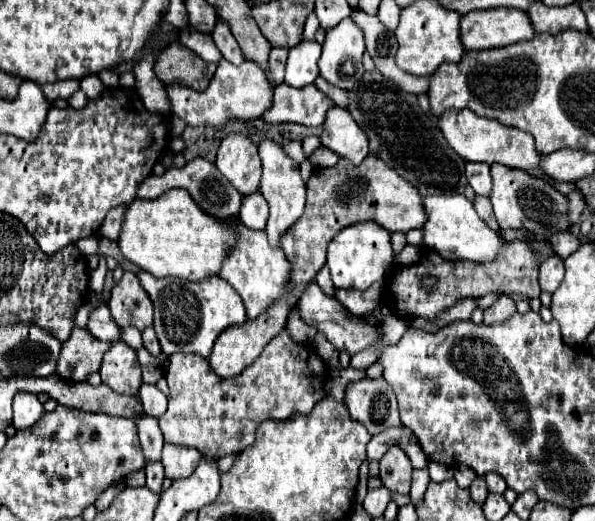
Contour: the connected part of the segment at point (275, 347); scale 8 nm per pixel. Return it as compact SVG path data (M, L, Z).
M282 330L272 342L268 342L264 352L260 354L260 358L256 358L256 362L252 362L252 366L244 368L242 374L228 380L216 378L210 364L196 354L182 354L182 352L172 354L170 368L166 372L166 380L170 388L168 410L160 418L160 430L162 430L164 442L196 448L204 458L222 458L232 452L242 452L244 448L256 442L256 430L260 422L284 420L292 412L308 414L314 408L314 404L324 398L322 386L326 378L328 378L328 368L324 366L318 352L292 342L286 330Z

